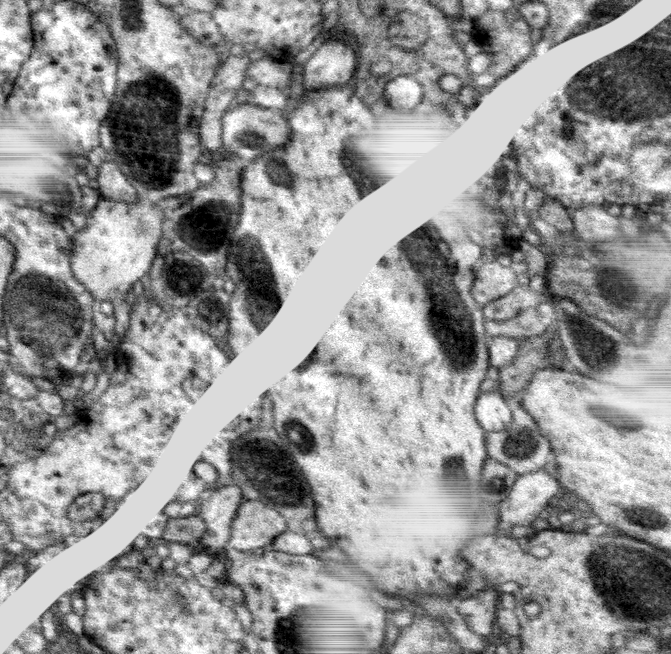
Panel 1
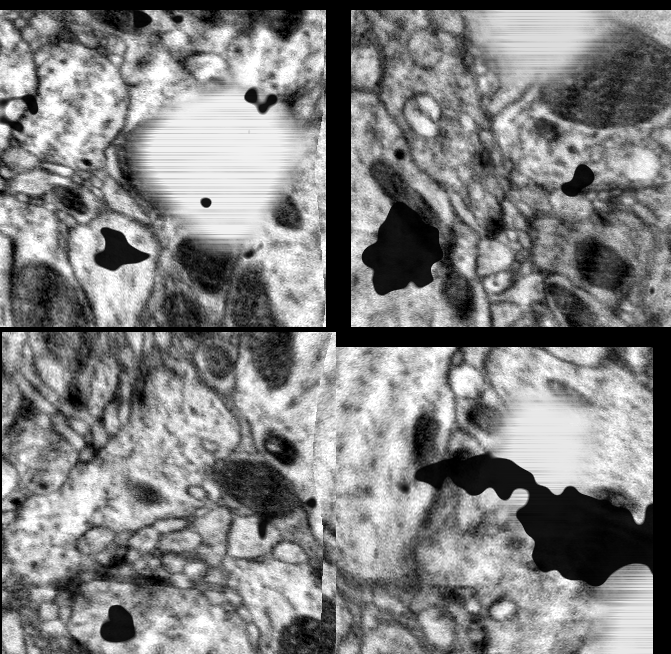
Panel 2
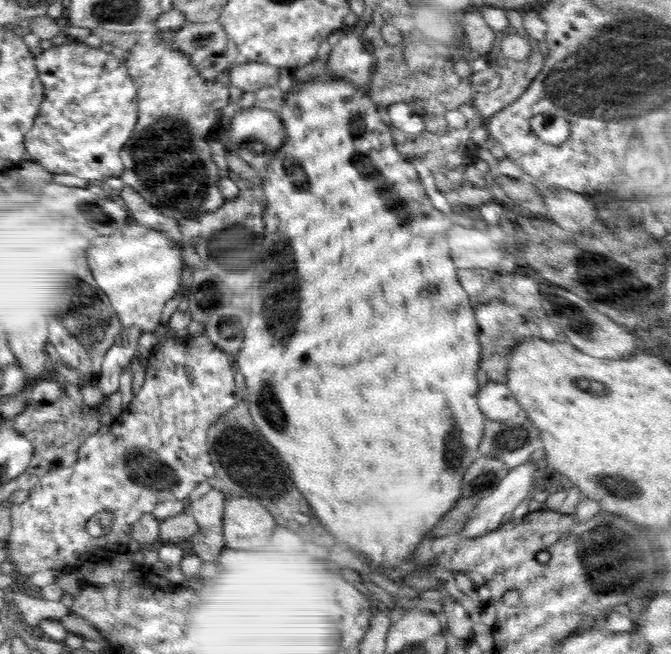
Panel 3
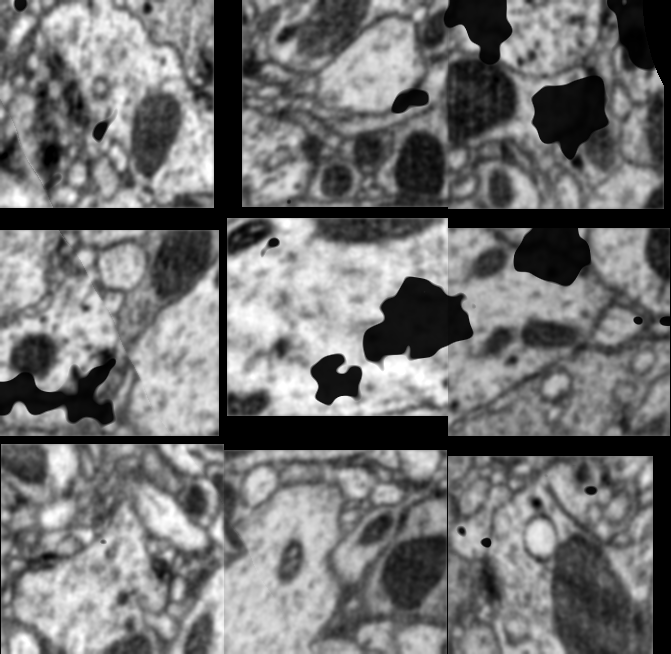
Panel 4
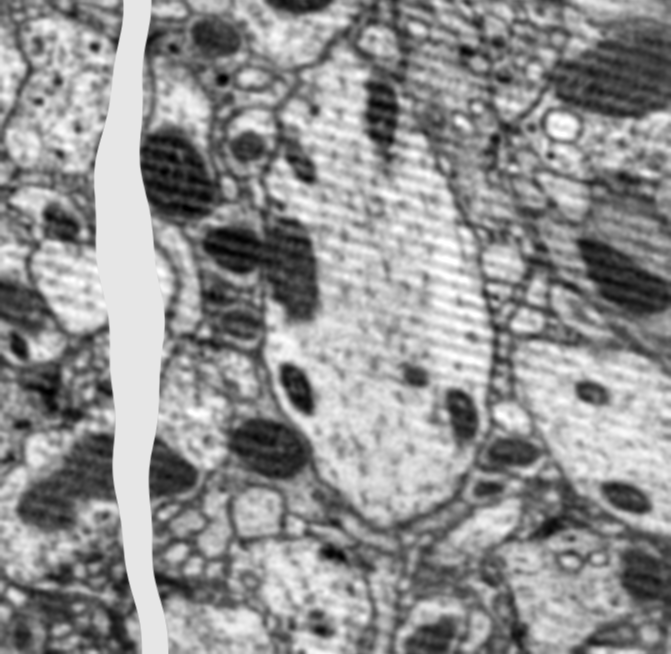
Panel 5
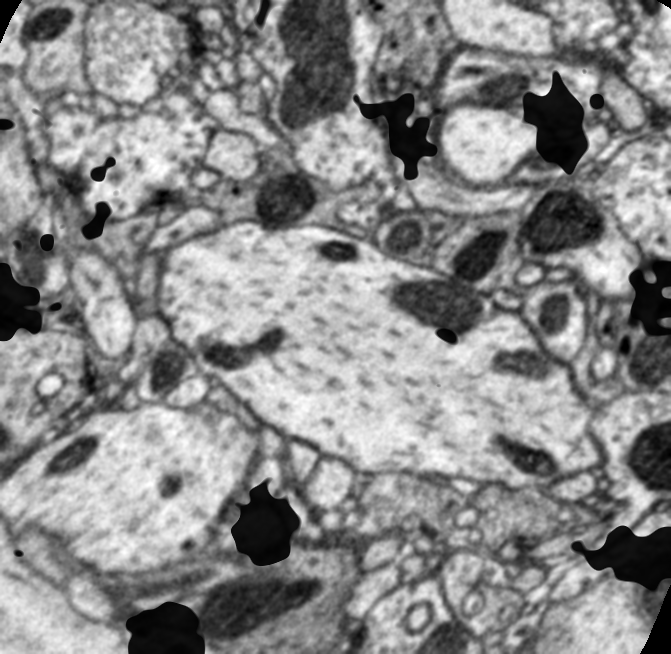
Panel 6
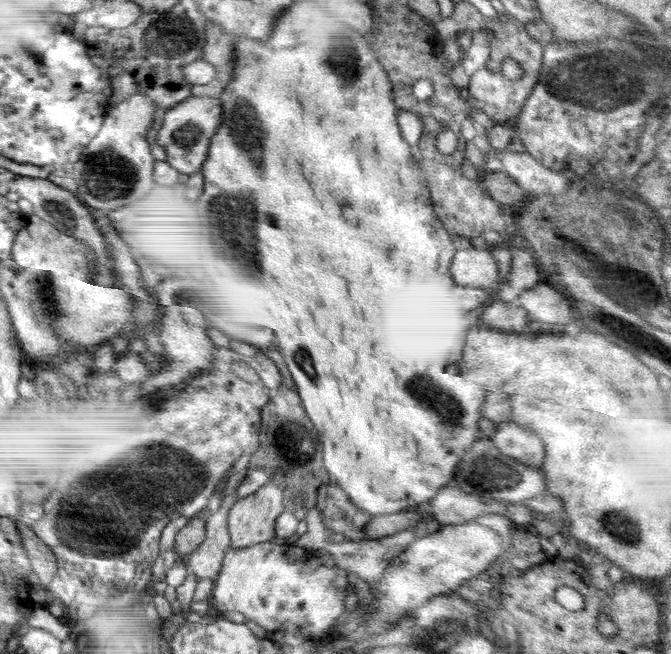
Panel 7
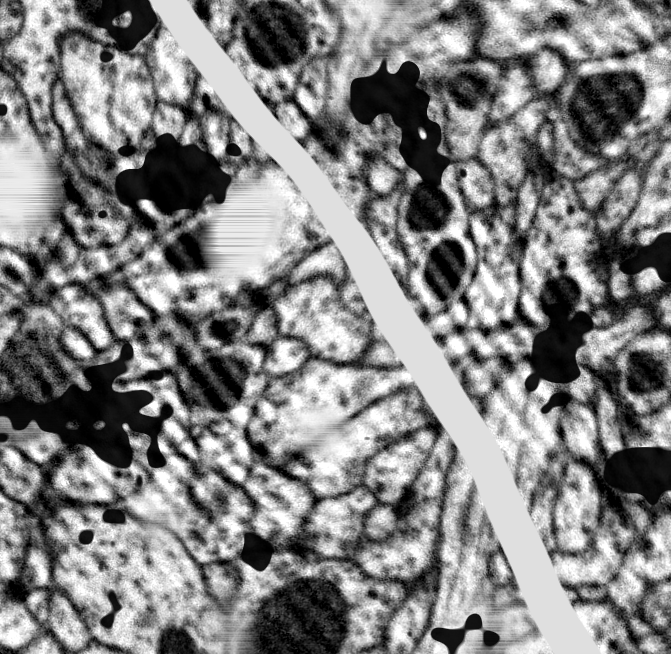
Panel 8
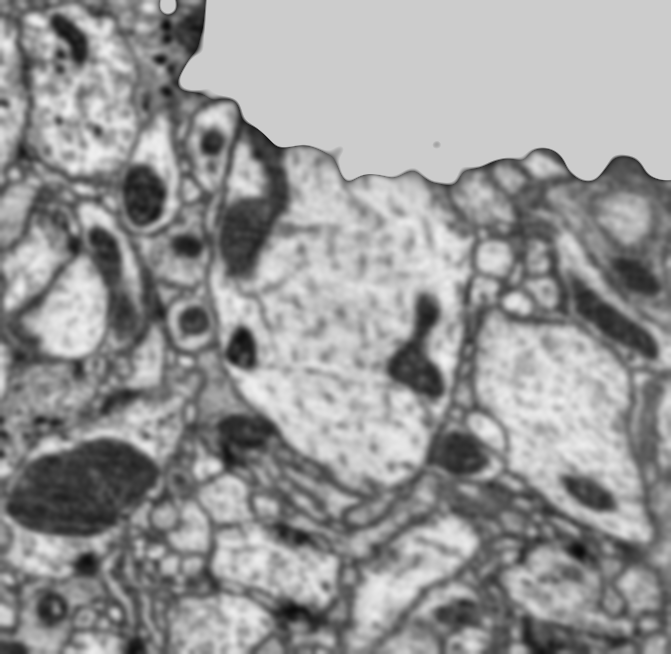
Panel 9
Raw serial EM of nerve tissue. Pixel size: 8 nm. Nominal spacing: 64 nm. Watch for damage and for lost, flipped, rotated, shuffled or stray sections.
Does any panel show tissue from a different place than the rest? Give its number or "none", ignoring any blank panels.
8

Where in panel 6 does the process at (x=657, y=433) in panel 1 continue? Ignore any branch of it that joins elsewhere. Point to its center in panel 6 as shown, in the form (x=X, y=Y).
(x=143, y=486)

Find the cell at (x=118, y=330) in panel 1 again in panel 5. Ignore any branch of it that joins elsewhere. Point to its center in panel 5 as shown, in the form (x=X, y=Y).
(x=79, y=282)

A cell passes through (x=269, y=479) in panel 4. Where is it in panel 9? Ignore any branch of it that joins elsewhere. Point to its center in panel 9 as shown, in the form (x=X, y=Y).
(x=488, y=431)

